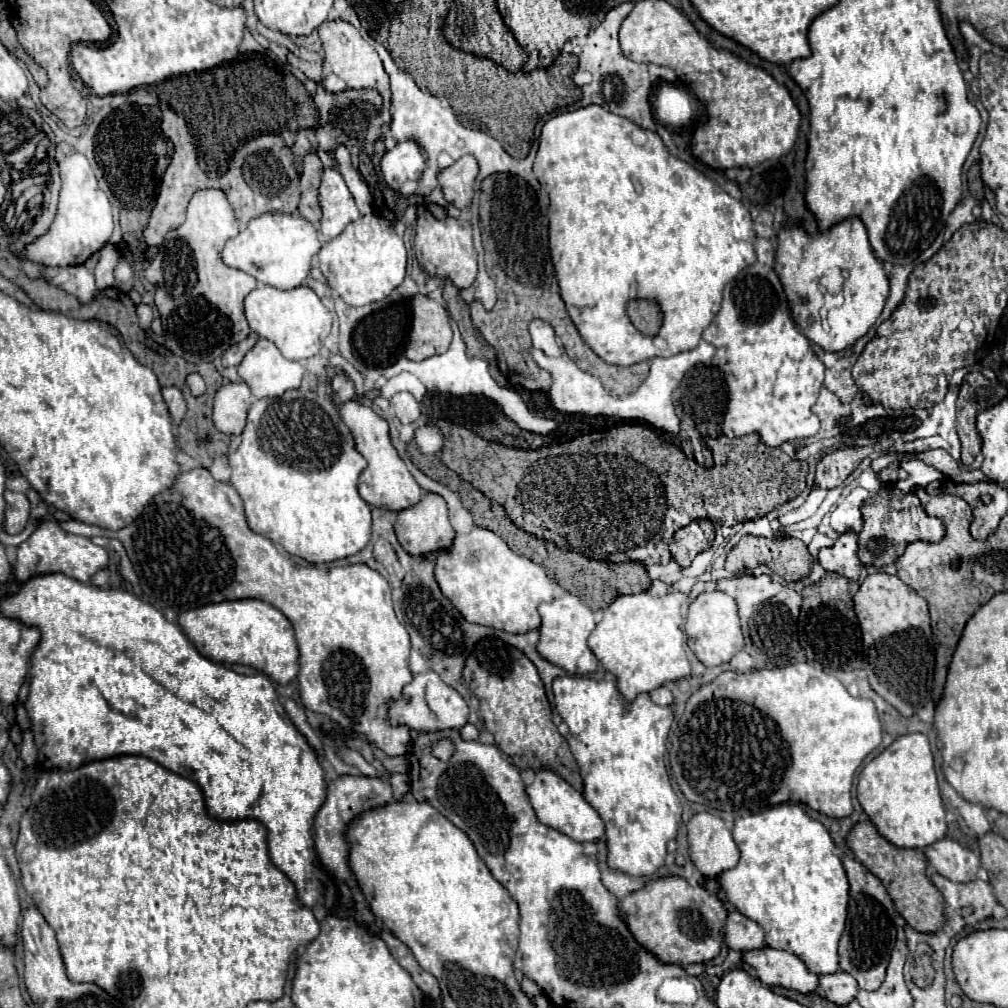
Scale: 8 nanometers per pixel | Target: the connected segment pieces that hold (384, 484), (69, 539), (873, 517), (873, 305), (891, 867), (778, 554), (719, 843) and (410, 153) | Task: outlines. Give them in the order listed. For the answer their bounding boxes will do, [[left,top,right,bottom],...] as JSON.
[[329,369,423,513],[15,521,107,585],[859,485,943,567],[775,217,889,353],[847,821,947,933],[725,535,813,583],[687,813,739,877],[381,139,427,189]]

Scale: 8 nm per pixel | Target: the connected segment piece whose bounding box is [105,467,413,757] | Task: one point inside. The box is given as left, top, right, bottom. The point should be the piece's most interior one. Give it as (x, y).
(192, 546)

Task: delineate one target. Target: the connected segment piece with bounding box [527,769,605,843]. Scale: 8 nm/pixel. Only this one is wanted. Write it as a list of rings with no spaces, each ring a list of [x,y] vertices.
[[[549,769],[537,771],[535,775],[535,783],[527,787],[527,797],[537,813],[537,819],[547,825],[553,827],[565,835],[569,835],[575,841],[591,841],[597,843],[605,837],[605,825],[603,819],[599,817],[599,813],[585,801],[585,797],[575,791],[567,781],[563,781],[559,775],[555,775]]]

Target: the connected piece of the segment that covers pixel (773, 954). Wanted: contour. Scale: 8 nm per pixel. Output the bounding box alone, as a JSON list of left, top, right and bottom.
[743,949,819,993]

